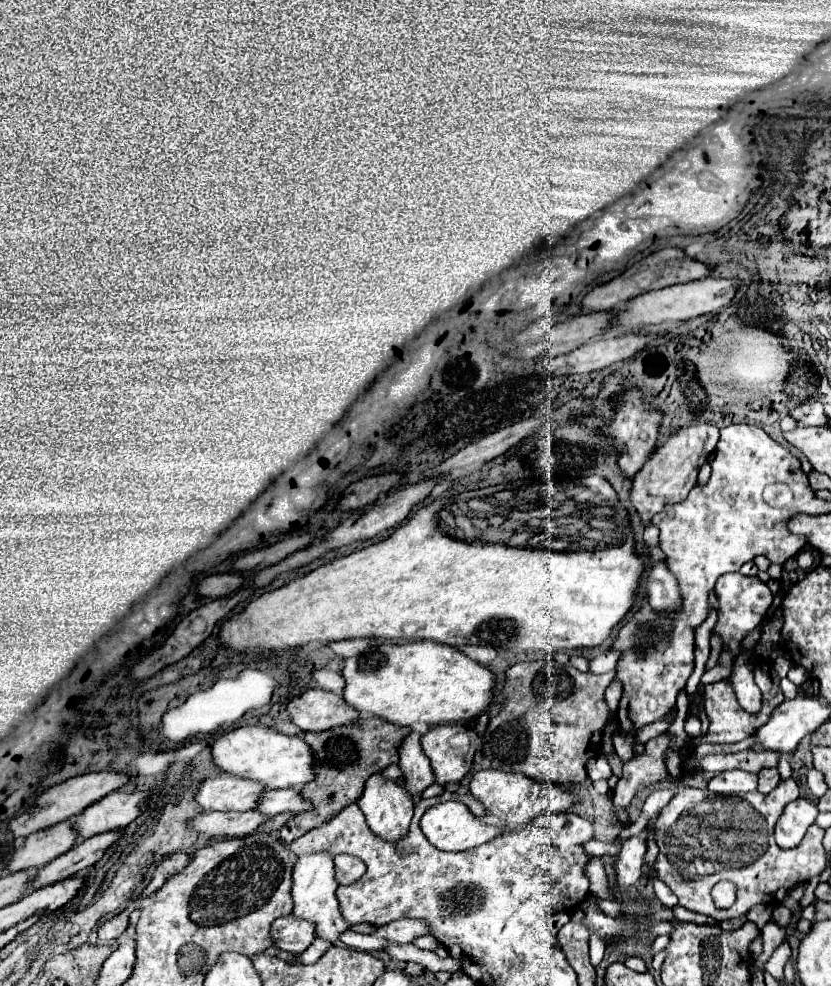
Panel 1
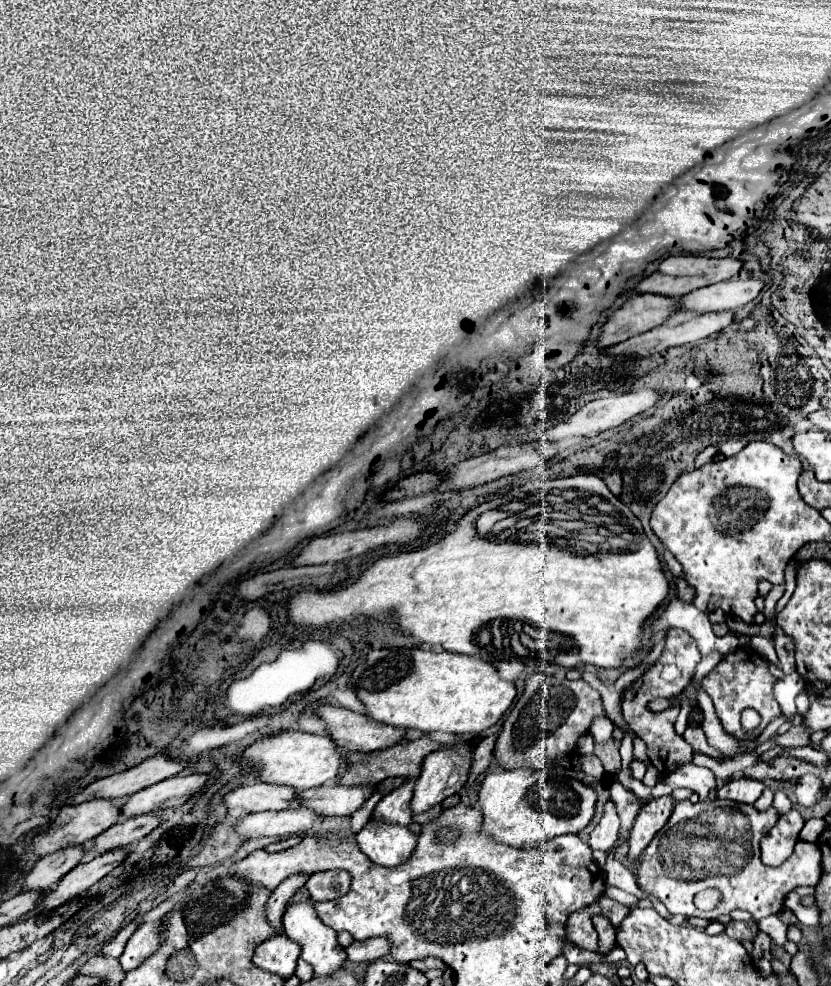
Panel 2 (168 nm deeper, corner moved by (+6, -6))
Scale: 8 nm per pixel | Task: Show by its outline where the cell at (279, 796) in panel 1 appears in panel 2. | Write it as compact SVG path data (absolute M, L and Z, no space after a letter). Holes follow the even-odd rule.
M338 782L324 784L300 792L306 808L320 812L322 816L344 816L354 814L374 792L374 786L344 786Z

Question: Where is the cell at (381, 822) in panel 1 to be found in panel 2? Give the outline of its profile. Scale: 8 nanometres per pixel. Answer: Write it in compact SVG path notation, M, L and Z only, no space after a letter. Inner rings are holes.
M370 820L356 836L358 848L378 866L394 868L410 860L416 848L416 836L408 828Z

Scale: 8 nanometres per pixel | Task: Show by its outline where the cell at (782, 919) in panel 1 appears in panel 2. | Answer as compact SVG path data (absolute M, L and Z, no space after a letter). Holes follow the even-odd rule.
M758 932L758 936L754 938L752 944L754 944L754 952L752 952L752 956L754 956L756 960L760 960L762 954L764 954L766 950L770 950L770 936L764 934L764 932Z

